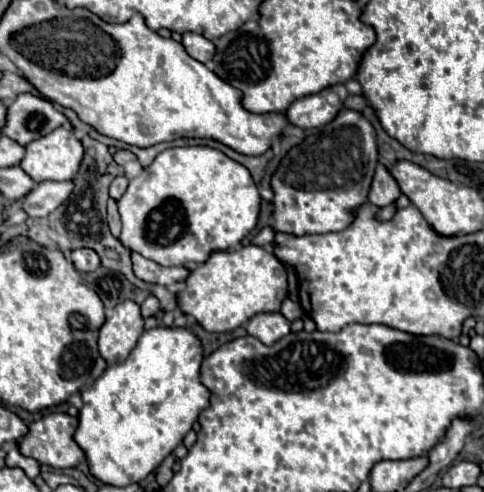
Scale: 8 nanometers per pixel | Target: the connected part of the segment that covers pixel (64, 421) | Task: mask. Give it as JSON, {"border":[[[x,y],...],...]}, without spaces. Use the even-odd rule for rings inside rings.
{"border":[[[46,414],[28,424],[28,434],[18,440],[18,448],[24,456],[30,456],[40,464],[72,468],[84,458],[84,452],[72,438],[76,426],[78,420],[68,414]]]}

